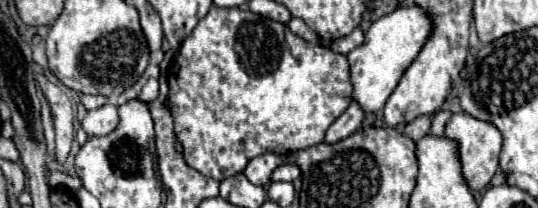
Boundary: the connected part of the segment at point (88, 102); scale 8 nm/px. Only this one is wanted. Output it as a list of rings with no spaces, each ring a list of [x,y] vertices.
[[[83,94],[83,96],[81,96],[81,104],[83,104],[87,110],[95,110],[95,108],[107,104],[107,102],[109,102],[109,100],[107,100],[105,96],[91,96],[91,94]]]

